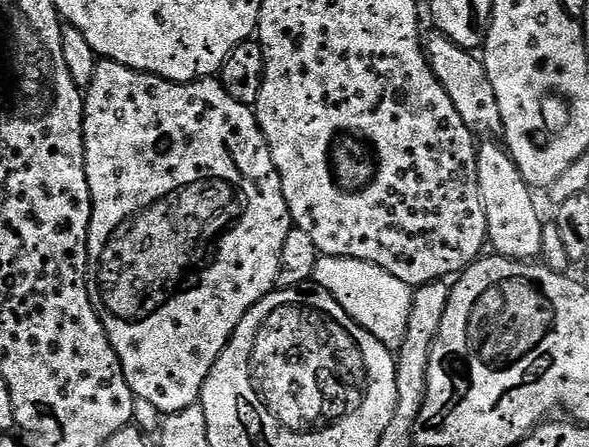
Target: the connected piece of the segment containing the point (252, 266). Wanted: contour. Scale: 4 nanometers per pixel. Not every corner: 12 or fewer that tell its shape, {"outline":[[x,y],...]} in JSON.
{"outline":[[99,59],[86,288],[199,402],[292,230],[253,106]]}

